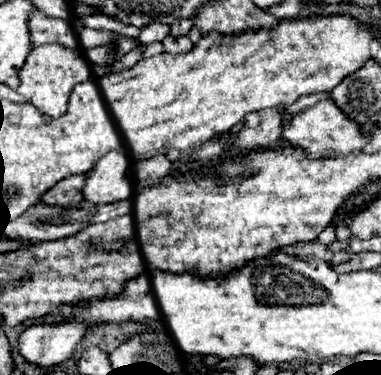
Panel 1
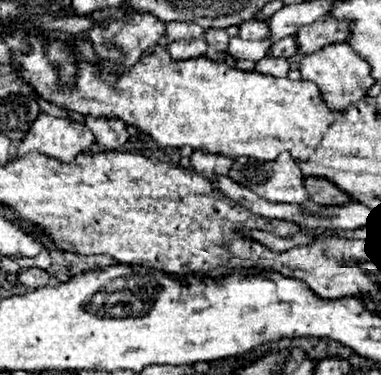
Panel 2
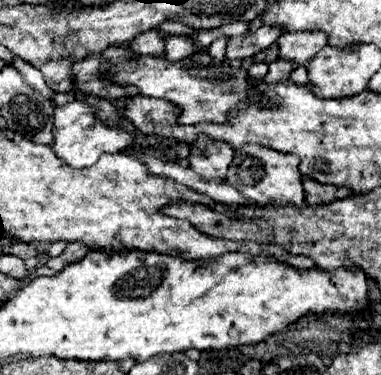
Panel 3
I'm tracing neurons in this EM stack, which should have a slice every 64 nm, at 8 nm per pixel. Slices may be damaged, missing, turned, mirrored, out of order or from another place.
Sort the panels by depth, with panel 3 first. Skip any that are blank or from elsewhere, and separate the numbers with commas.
3, 2, 1

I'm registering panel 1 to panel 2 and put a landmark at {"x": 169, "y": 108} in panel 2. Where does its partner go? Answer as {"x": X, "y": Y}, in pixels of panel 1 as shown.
{"x": 194, "y": 107}

